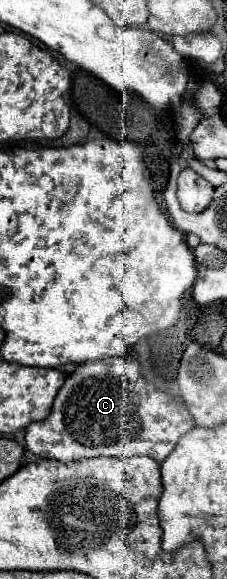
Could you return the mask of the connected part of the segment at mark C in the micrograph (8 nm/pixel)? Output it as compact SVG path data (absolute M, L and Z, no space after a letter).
M136 354L78 364L54 396L50 416L26 426L26 450L58 462L96 456L150 456L164 462L174 444L194 428L194 418L172 394L158 390L140 372Z

